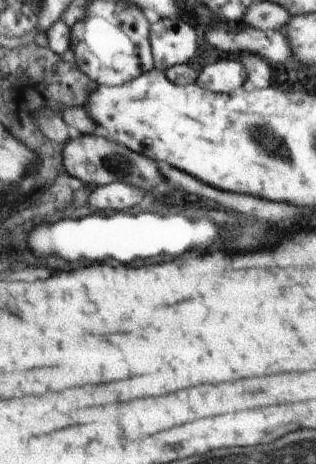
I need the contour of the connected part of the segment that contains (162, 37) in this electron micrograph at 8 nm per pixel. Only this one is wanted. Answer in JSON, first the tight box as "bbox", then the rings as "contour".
{"bbox":[149,18,200,72],"contour":[[[152,18],[149,41],[153,54],[154,66],[157,70],[165,72],[170,67],[188,64],[188,61],[196,55],[198,51],[198,36],[200,29],[198,26],[188,25],[181,18]]]}

